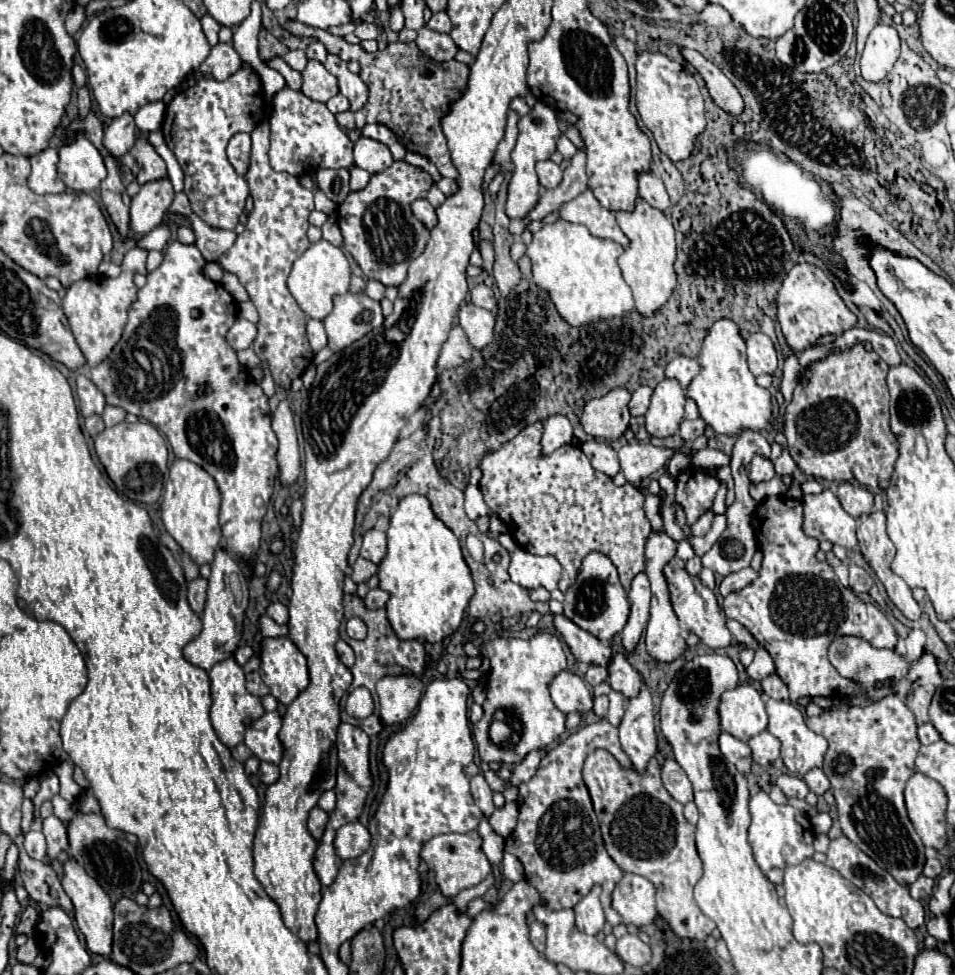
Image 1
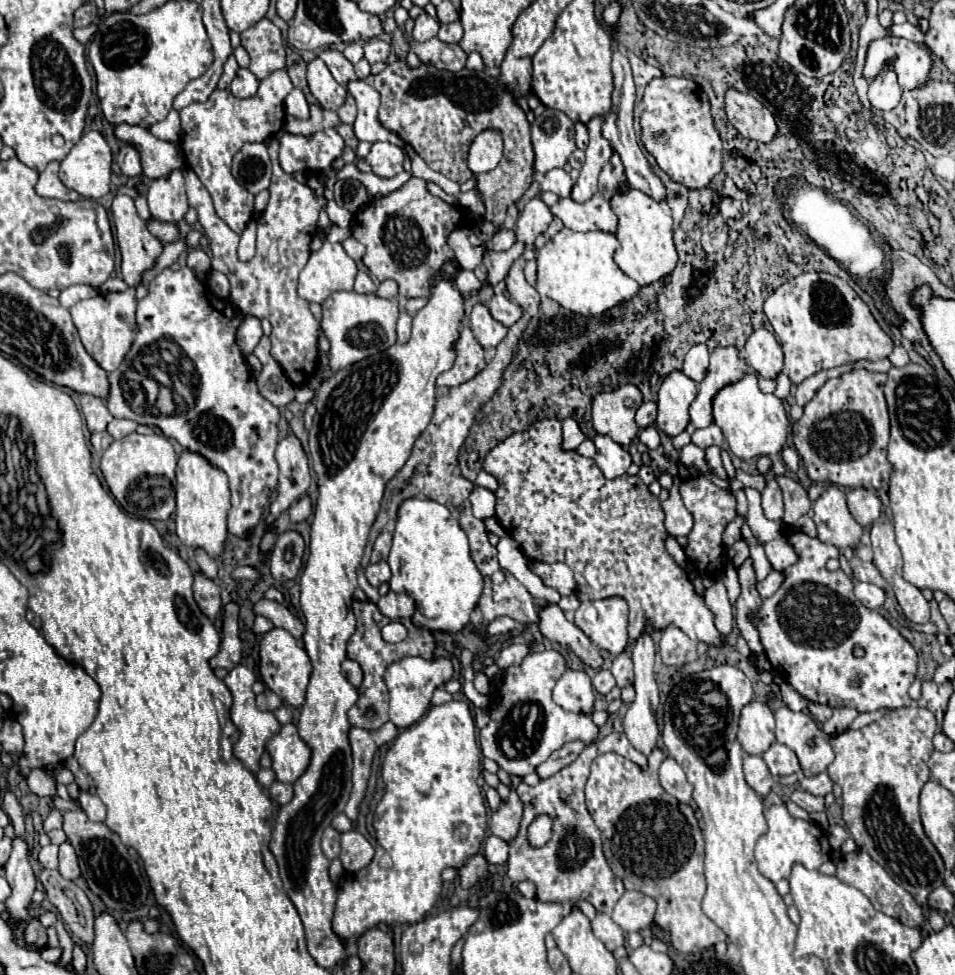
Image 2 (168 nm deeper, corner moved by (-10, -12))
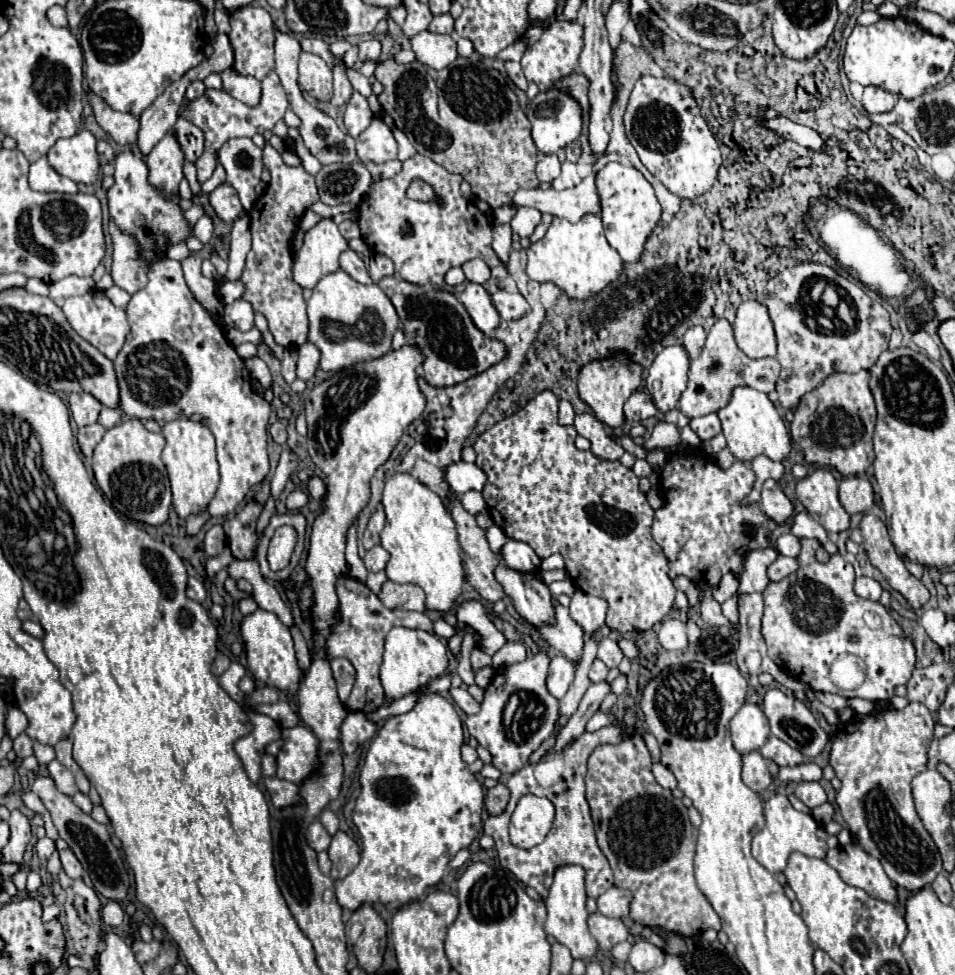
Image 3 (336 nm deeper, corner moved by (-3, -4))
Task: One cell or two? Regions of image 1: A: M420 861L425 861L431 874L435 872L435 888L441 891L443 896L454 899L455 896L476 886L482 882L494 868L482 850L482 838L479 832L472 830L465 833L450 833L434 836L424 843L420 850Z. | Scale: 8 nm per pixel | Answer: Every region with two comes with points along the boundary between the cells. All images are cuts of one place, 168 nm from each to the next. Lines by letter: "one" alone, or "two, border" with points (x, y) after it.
A: one

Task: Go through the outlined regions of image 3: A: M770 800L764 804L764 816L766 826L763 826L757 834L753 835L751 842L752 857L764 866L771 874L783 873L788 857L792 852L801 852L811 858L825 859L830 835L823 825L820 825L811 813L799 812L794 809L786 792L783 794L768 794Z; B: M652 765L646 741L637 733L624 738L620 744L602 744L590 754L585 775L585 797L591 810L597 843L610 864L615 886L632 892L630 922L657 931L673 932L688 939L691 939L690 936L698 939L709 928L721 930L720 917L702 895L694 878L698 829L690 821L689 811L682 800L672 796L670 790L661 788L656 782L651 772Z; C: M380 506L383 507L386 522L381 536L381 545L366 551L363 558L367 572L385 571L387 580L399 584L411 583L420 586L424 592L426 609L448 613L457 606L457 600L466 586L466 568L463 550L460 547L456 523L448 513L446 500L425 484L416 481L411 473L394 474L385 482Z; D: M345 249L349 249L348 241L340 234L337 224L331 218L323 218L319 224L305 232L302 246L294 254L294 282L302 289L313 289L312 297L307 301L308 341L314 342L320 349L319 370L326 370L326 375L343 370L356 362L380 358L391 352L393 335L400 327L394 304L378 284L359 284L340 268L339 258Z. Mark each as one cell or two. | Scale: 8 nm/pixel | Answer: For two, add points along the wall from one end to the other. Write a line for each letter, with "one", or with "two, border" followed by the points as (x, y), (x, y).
A: one
B: one
C: two, border (381, 544), (389, 555), (389, 559), (384, 567), (385, 570)
D: two, border (340, 269), (324, 275), (315, 284), (313, 289)

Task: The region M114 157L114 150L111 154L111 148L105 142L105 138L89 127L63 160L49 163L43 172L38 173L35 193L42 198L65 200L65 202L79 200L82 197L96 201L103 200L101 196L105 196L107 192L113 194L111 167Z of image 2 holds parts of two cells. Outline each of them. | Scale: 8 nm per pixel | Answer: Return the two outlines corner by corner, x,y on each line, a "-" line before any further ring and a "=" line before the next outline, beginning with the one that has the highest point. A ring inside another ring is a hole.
89,127
81,135
79,142
71,148
67,156
60,160
59,179
63,181
66,188
75,190
83,198
96,201
103,200
101,196
105,196
107,192
110,192
110,195
113,194
111,167
114,157
114,150
111,154
111,148
105,142
105,138
=
53,161
45,167
43,172
38,173
35,183
35,193
42,198
57,200
79,200
82,196
75,190
66,188
63,181
59,179
60,161

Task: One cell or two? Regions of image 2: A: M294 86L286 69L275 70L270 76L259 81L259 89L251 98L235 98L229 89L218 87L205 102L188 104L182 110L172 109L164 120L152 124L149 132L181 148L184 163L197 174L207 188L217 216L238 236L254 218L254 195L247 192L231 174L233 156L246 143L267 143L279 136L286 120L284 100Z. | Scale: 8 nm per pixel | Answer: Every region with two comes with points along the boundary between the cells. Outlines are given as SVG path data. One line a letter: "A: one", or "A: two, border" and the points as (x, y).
A: two, border (179, 111), (181, 130), (177, 145)

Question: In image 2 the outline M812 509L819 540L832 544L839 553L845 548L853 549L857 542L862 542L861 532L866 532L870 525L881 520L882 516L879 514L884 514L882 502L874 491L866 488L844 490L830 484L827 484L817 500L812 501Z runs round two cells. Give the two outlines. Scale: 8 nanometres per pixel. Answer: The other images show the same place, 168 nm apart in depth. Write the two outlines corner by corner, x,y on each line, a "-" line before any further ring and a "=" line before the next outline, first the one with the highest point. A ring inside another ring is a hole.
827,484
823,494
812,501
812,509
819,540
832,544
837,552
853,549
857,542
862,542
861,532
866,529
850,514
842,487
=
866,488
846,490
846,502
852,514
861,527
868,529
870,525
881,520
884,514
882,502
874,491

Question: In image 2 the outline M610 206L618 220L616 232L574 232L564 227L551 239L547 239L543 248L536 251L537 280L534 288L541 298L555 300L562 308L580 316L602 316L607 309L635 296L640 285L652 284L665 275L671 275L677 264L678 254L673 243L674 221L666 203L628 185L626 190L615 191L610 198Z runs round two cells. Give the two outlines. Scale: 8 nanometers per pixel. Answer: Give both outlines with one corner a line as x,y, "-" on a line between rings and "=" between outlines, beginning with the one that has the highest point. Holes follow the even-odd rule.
628,185
626,190
615,191
610,198
610,206
618,220
614,232
619,242
614,254
617,266
640,285
652,284
665,275
671,275
678,254
673,243
674,221
666,203
=
564,227
536,251
535,290
541,298
557,301
562,308
585,317
602,316
607,309
630,300
640,284
629,278
614,260
619,242
614,233
604,230
574,232

